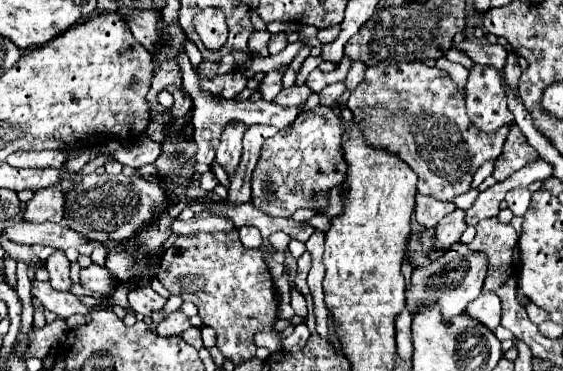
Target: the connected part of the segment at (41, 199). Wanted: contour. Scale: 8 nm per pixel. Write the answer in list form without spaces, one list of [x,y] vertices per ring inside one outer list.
[[[64,179],[52,187],[46,189],[38,189],[34,199],[26,203],[26,213],[24,213],[24,221],[34,221],[34,223],[42,223],[42,221],[62,221],[64,217],[64,203],[66,203],[66,195],[70,193],[70,189],[74,189],[76,181],[74,179]]]

